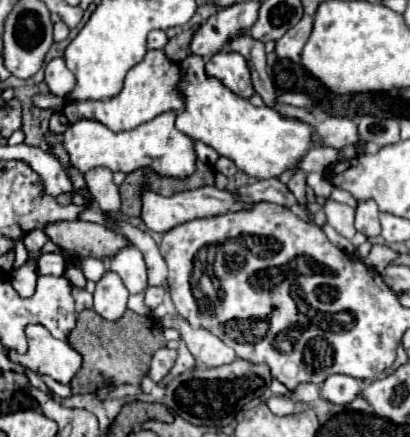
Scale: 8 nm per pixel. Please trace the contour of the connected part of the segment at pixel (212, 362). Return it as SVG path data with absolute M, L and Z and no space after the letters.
M166 316L162 320L162 326L176 328L182 340L188 344L188 350L192 352L192 356L202 360L206 366L224 366L236 360L236 352L230 346L226 346L220 338L216 338L208 330L192 328L180 316Z

